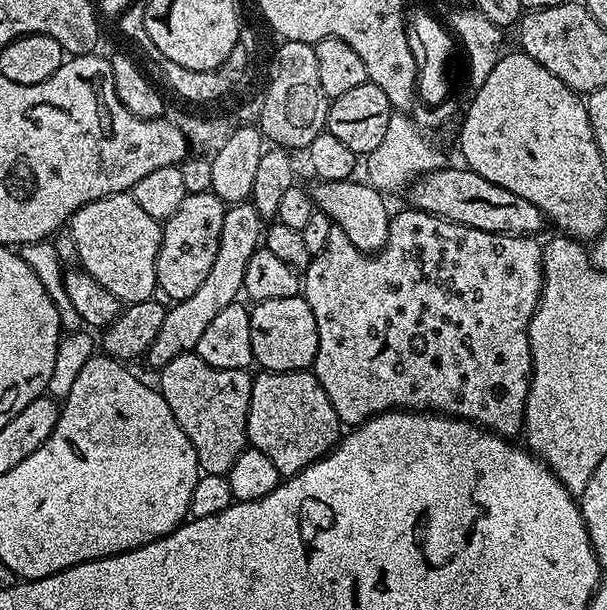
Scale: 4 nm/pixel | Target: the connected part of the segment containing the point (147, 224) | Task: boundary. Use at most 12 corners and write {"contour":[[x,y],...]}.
{"contour":[[133,194],[70,218],[81,269],[123,304],[155,298],[162,223]]}

